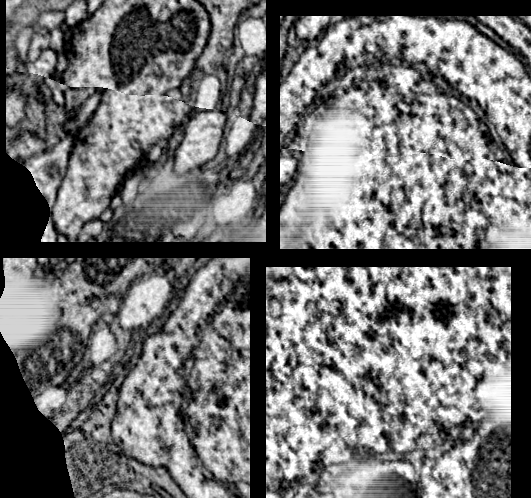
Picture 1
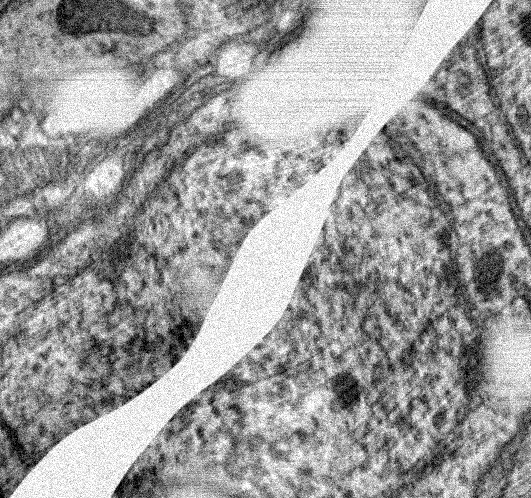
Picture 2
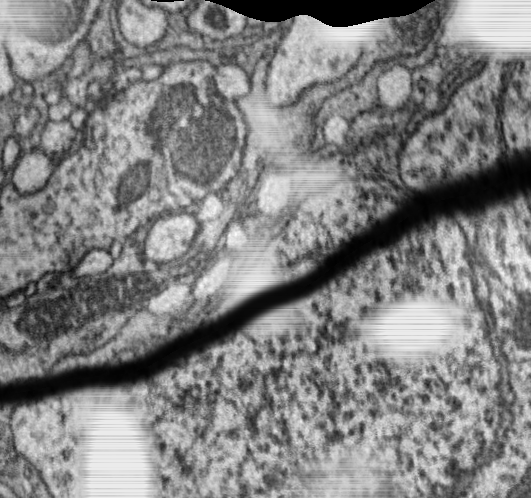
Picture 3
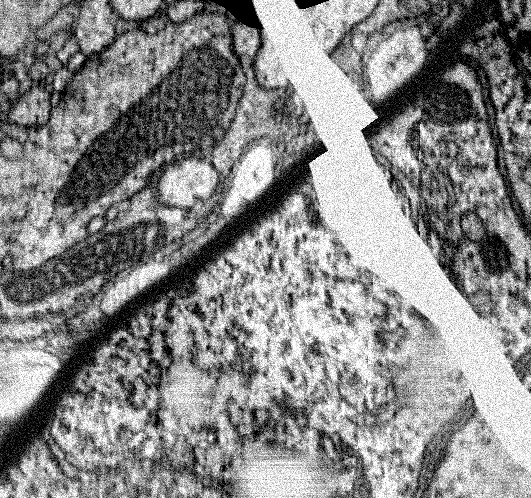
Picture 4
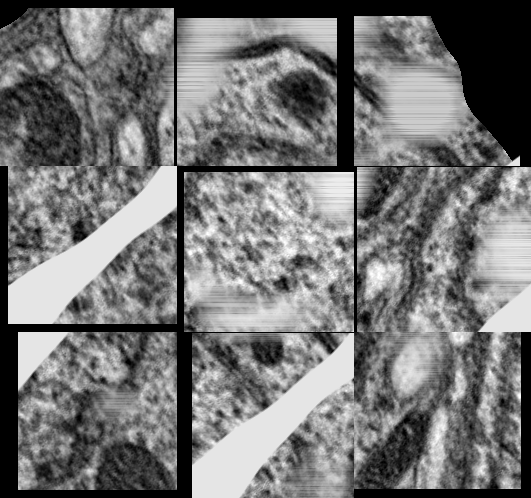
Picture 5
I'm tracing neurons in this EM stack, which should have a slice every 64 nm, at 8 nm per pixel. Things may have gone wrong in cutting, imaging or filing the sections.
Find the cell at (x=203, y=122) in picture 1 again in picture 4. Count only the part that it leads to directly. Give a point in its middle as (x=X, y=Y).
(x=184, y=181)

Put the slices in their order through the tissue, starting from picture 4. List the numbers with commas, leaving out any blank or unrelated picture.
4, 5, 3, 1, 2

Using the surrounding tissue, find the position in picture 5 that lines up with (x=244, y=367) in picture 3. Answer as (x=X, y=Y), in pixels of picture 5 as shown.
(x=50, y=196)

